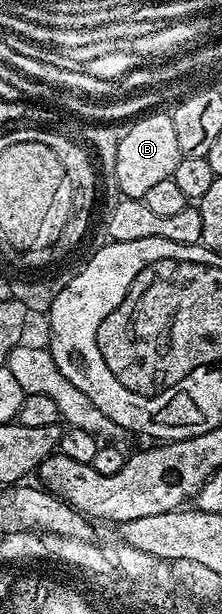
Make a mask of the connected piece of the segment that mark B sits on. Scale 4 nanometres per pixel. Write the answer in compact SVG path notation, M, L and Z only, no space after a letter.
M168 111L145 112L137 116L127 128L126 135L118 143L117 166L114 167L113 175L117 177L117 186L124 197L143 199L150 187L174 175L181 159L178 138L171 112Z

